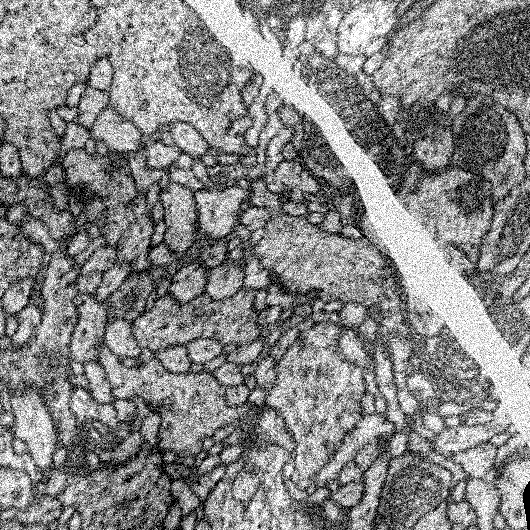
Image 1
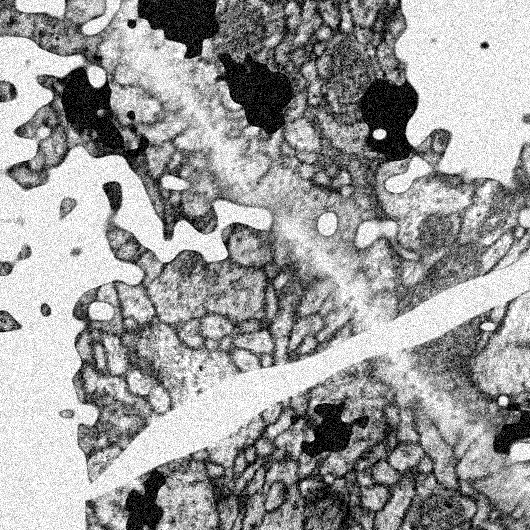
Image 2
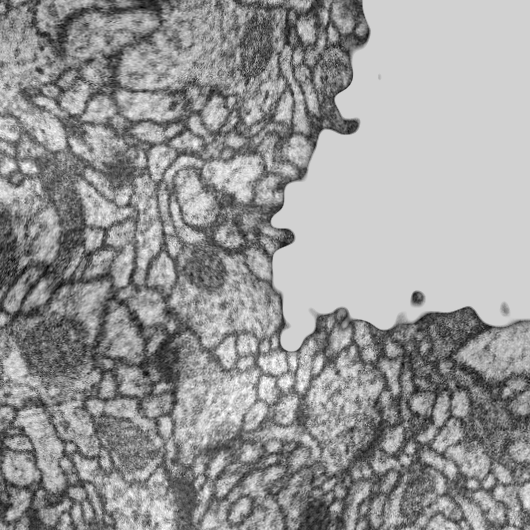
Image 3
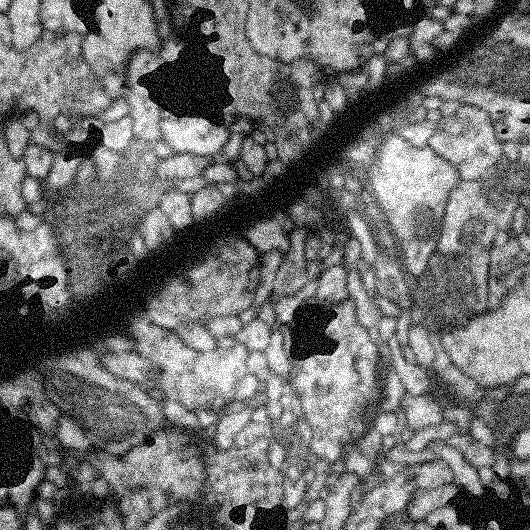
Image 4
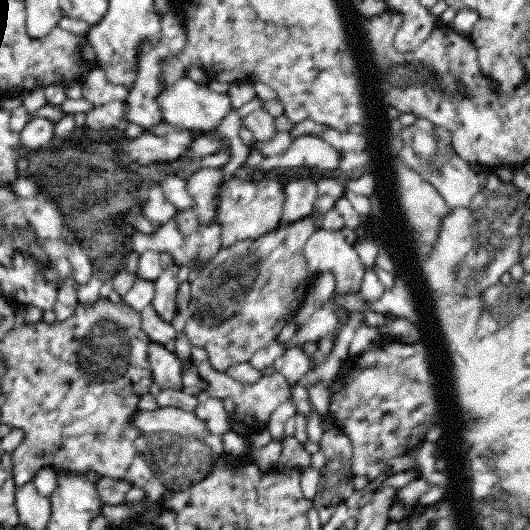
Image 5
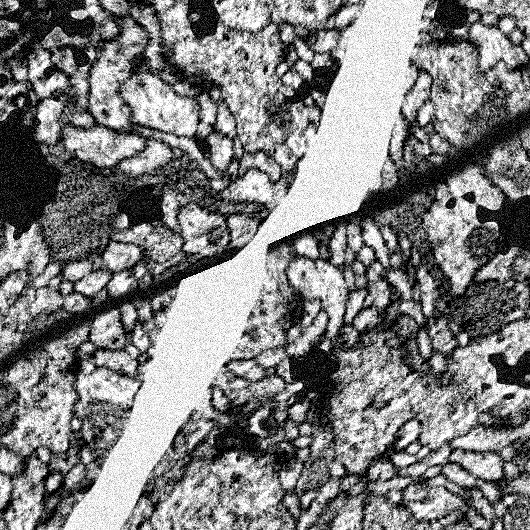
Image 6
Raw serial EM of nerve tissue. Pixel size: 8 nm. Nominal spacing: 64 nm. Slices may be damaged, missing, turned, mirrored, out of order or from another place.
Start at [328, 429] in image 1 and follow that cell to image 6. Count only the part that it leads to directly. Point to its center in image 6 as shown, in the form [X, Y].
[370, 397]

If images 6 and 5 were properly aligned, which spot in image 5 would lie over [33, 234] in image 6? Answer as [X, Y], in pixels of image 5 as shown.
[69, 241]

